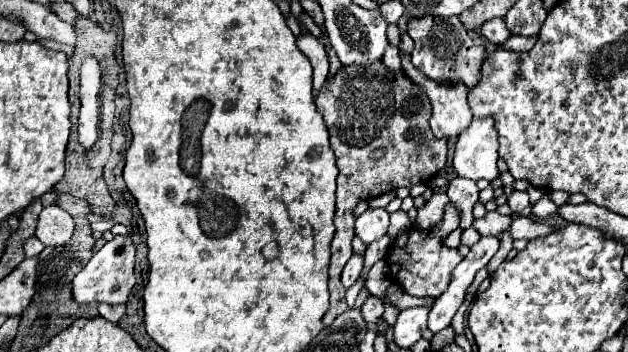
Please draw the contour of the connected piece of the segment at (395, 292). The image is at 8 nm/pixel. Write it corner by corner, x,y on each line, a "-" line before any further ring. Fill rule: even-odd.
394,284
388,288
388,298
392,300
392,304
398,306
398,310
404,310
408,306
428,306
430,308
434,304
434,298
414,298

